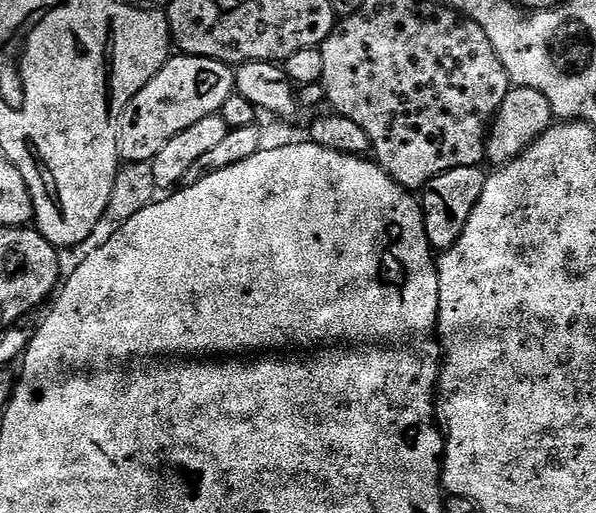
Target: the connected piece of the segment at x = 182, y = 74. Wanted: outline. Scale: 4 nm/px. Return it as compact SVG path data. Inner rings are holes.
M175 54L163 65L128 101L122 116L118 118L116 127L116 149L122 163L148 163L176 137L176 133L184 133L188 125L196 125L196 121L204 121L204 117L217 115L222 110L224 101L235 94L235 68L229 63L221 63L199 55Z

